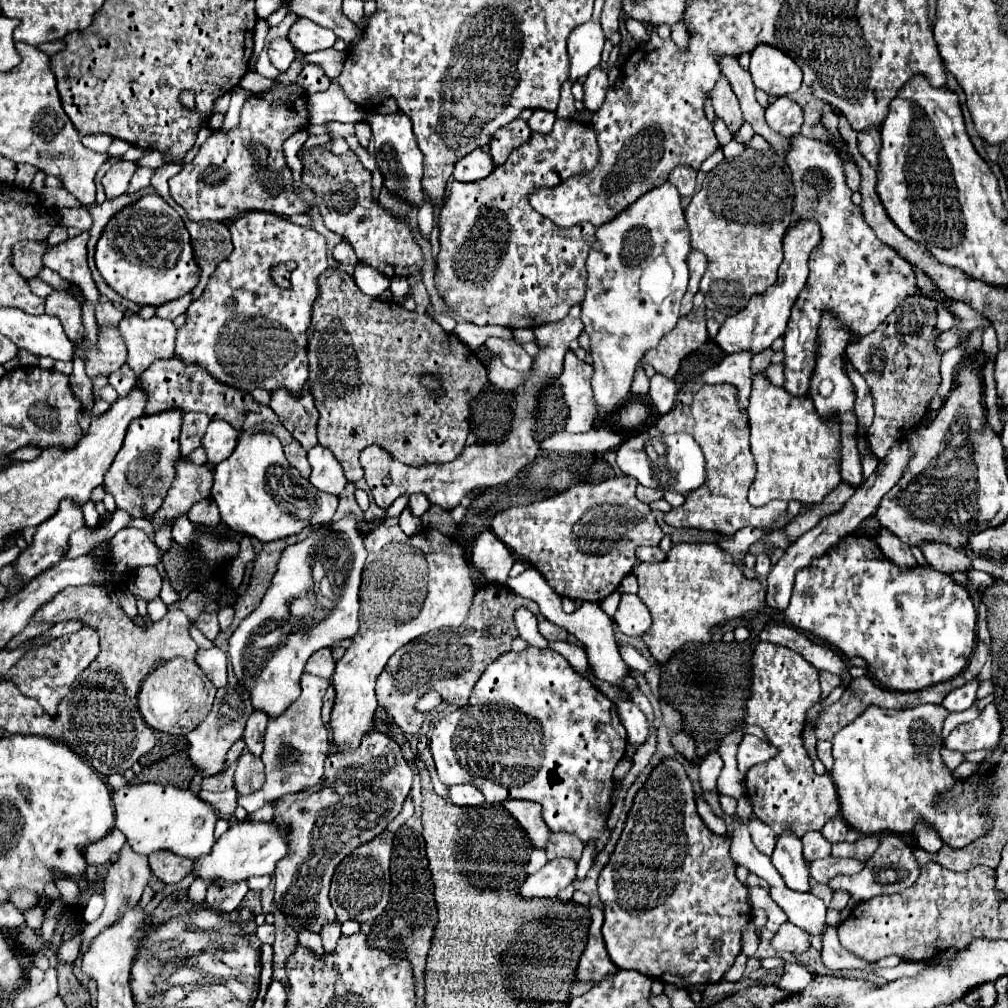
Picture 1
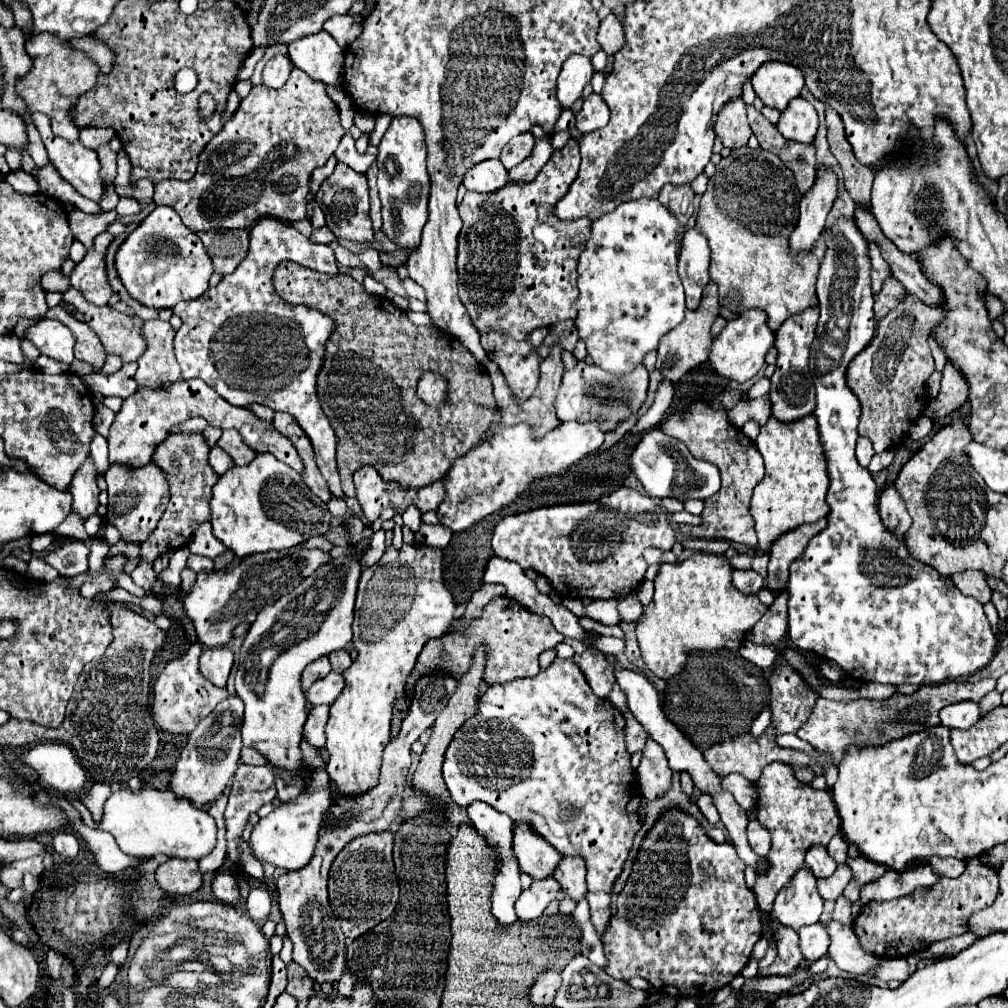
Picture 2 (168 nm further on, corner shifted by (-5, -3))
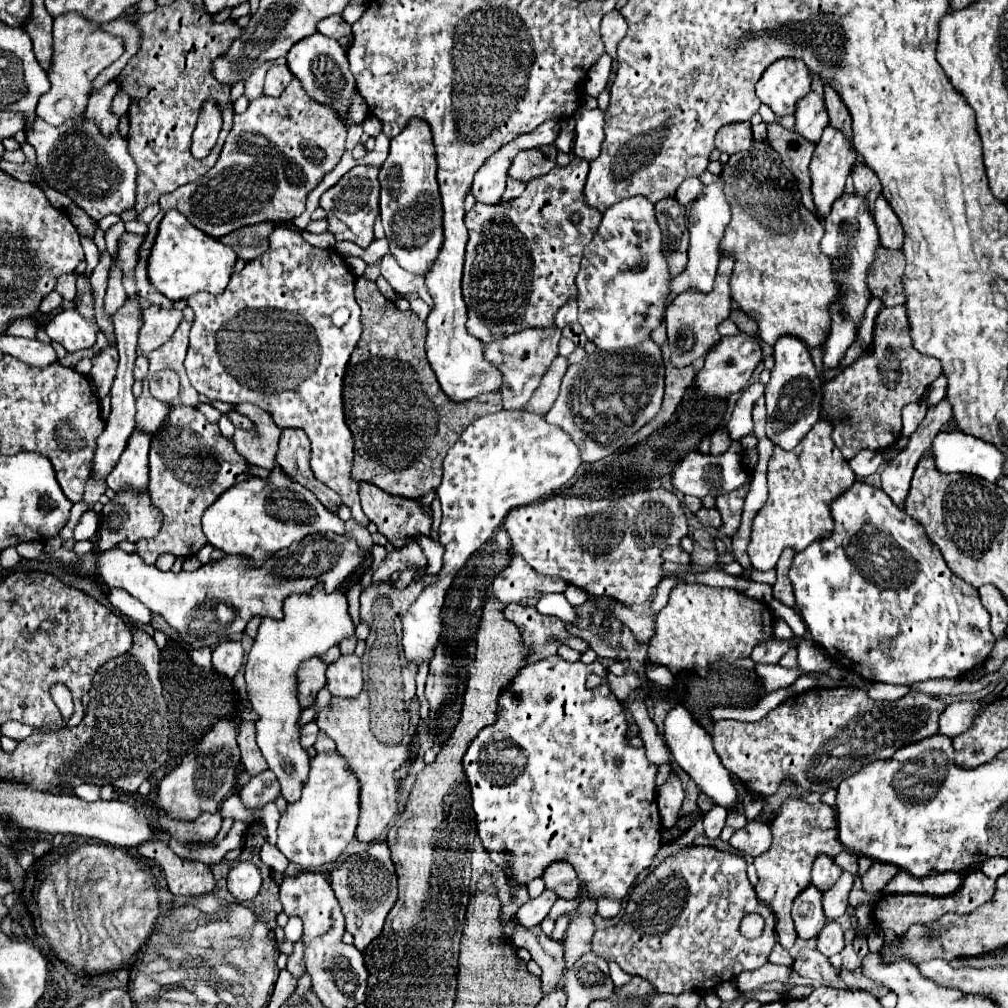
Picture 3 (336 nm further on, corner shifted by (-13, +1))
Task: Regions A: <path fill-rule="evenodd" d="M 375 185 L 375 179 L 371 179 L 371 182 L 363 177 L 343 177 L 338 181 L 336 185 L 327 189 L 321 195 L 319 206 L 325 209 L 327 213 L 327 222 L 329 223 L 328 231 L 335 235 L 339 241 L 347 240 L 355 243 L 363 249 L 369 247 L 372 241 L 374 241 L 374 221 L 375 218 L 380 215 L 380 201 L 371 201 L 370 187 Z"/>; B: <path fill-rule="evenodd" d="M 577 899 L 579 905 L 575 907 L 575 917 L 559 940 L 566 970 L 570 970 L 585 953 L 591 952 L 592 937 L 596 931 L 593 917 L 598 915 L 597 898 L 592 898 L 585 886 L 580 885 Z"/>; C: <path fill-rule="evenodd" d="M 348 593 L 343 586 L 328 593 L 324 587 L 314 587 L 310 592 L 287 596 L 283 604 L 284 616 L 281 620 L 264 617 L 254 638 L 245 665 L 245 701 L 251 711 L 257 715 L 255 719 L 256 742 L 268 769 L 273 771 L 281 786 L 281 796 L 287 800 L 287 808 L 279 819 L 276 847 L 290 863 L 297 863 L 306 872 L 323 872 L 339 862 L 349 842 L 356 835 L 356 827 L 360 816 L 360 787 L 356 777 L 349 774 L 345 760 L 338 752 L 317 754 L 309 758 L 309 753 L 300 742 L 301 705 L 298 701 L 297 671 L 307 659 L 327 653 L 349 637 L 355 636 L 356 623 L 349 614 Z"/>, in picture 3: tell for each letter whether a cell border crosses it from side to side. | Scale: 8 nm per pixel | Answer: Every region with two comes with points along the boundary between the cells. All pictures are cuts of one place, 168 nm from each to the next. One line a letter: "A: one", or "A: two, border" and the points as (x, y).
A: one
B: one
C: two, border (310, 759), (308, 775), (302, 785), (299, 798), (293, 802), (288, 802)

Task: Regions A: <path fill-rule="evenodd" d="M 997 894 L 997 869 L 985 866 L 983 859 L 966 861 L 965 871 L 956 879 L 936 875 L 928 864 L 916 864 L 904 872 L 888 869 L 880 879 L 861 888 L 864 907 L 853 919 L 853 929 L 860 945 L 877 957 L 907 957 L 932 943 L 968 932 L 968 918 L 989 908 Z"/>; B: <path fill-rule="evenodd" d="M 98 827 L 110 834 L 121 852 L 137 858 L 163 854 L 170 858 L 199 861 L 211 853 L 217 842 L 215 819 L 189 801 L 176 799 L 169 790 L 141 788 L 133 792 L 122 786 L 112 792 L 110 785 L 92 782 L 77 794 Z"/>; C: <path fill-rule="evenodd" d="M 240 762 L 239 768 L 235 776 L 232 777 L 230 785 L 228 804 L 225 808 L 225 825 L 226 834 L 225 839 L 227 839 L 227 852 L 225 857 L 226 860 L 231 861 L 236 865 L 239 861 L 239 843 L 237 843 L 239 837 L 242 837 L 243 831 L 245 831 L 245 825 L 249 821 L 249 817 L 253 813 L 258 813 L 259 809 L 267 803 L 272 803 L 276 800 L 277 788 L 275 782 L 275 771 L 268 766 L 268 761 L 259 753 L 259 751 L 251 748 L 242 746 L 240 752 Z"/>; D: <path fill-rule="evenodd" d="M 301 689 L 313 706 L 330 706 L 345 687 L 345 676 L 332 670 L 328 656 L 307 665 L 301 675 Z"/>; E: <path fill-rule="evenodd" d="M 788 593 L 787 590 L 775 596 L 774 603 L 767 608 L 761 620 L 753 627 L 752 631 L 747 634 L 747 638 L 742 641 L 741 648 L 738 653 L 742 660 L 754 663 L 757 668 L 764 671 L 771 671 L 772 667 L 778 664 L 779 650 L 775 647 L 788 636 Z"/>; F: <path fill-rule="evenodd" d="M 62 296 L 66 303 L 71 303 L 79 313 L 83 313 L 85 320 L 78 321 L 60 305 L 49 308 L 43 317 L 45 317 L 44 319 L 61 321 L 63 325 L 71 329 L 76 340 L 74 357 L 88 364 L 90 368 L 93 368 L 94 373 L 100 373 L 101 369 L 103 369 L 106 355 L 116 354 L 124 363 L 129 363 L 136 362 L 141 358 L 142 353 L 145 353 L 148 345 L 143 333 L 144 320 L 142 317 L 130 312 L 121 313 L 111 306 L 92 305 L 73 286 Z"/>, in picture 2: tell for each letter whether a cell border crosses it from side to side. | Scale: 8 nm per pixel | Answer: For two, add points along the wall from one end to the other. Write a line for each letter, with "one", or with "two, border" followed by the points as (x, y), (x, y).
A: two, border (940, 877), (931, 887), (916, 888), (900, 897), (874, 899), (864, 904)
B: two, border (111, 791), (104, 801), (99, 823)
C: two, border (241, 763), (254, 765), (267, 765)
D: two, border (331, 669), (324, 676), (316, 680), (305, 693)
E: two, border (747, 637), (755, 644), (774, 646)
F: two, border (83, 322), (93, 331), (107, 354)

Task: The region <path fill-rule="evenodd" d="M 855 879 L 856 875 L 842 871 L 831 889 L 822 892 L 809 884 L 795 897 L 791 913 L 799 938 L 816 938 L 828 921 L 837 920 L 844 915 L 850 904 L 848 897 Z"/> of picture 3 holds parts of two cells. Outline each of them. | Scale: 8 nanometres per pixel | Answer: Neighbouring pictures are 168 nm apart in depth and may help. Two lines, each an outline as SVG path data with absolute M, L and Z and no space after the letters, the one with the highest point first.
M842 871L836 884L822 892L822 912L828 921L837 920L847 911L849 892L852 891L855 879L856 875Z
M813 884L801 891L792 904L792 918L797 936L801 939L812 939L820 933L828 922L822 912L822 891Z

